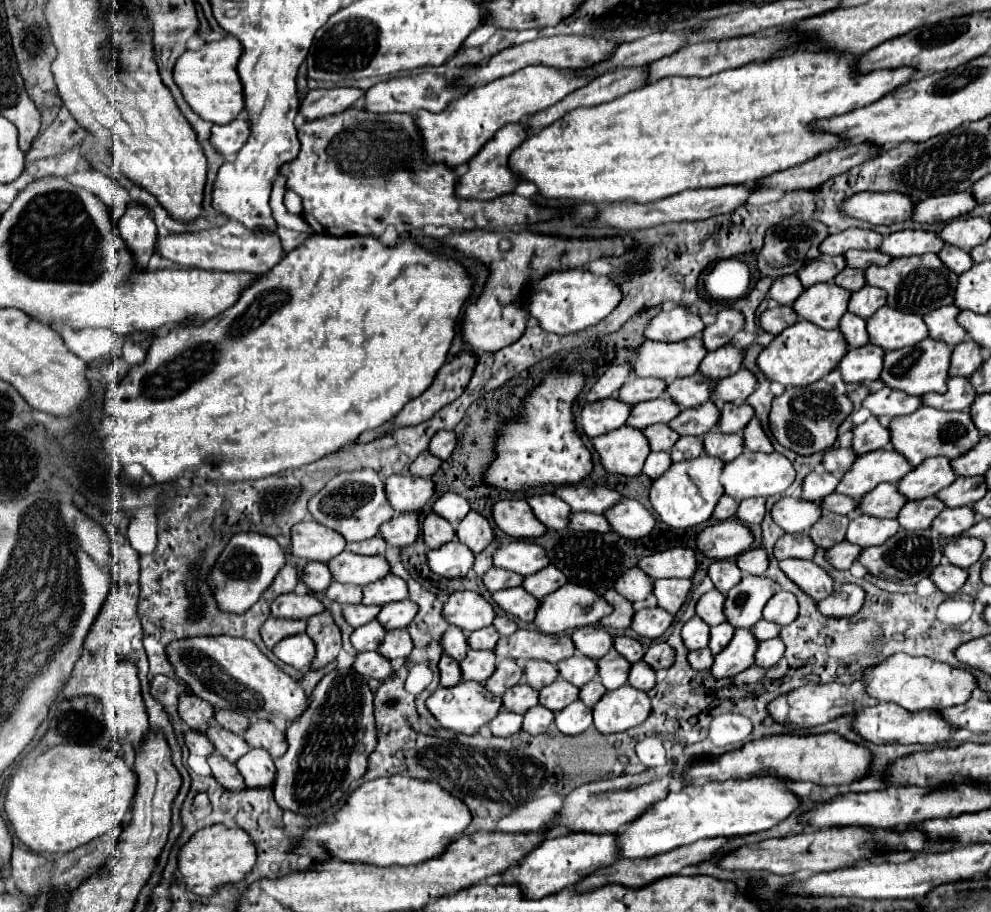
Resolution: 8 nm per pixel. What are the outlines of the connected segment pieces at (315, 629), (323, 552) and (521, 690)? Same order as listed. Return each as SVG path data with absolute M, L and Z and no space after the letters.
M324 611L324 613L308 619L306 633L316 645L316 655L310 663L310 669L316 671L316 669L322 669L328 663L332 663L336 659L338 651L342 649L342 639L340 639L340 629L334 625L330 613Z
M302 521L292 527L292 555L306 561L326 563L344 551L346 539L336 535L332 529L316 523Z
M518 683L516 687L508 689L502 695L502 707L512 713L524 715L534 705L538 705L538 691L534 691L532 687L528 687L524 683Z

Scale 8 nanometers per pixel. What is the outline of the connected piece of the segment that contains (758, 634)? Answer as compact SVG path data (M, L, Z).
M760 619L760 623L756 623L750 631L752 631L752 635L754 635L758 641L766 641L766 639L772 639L772 637L778 635L780 625L772 625L772 623L768 623L766 619Z

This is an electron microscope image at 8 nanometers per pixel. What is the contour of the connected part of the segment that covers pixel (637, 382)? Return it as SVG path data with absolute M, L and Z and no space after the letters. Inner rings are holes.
M648 377L648 379L628 379L618 391L618 399L632 407L636 403L662 397L664 387L666 387L666 381L662 381L662 379L652 379L652 377Z

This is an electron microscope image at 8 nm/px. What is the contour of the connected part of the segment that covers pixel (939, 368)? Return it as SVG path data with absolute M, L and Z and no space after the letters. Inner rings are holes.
M924 339L916 343L914 347L904 347L900 351L888 351L884 353L884 369L880 373L880 379L886 387L904 391L908 395L926 395L926 393L944 393L946 391L946 379L948 379L948 355L952 349L946 343Z

